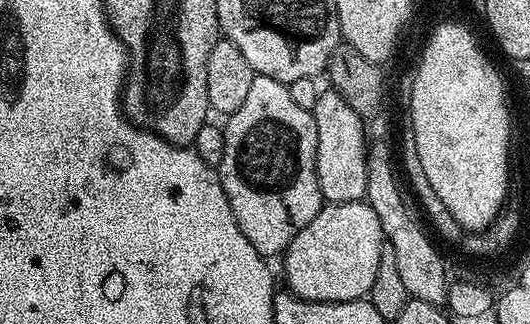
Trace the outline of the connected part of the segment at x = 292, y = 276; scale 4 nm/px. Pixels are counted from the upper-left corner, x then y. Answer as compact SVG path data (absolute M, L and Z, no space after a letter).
M358 201L322 206L321 212L311 217L311 222L303 225L303 229L299 229L289 248L283 252L285 279L289 282L286 284L294 294L307 301L346 303L352 299L364 299L368 296L371 285L375 281L375 273L379 269L382 242L379 217L375 217L375 209L371 209L368 203Z

